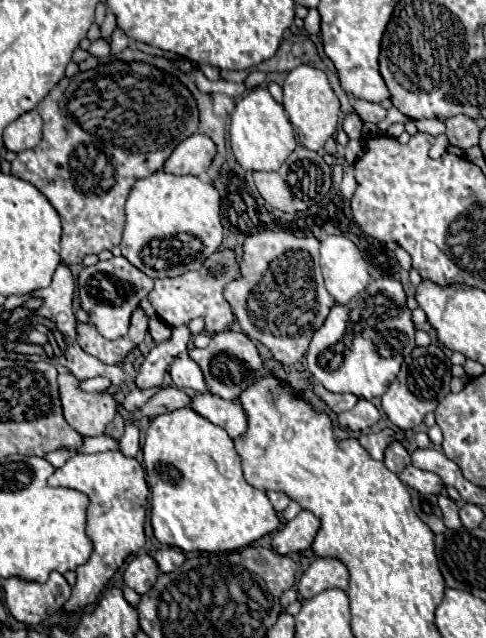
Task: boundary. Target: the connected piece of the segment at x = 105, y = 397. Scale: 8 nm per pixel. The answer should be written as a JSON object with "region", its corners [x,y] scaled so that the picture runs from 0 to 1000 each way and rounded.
{"region":[[[146,583],[121,586],[121,614],[126,614],[134,658],[171,683],[208,683],[216,677],[216,668],[237,655],[241,646],[237,624],[224,614],[195,614],[195,618],[171,614],[163,608],[163,596]]]}

